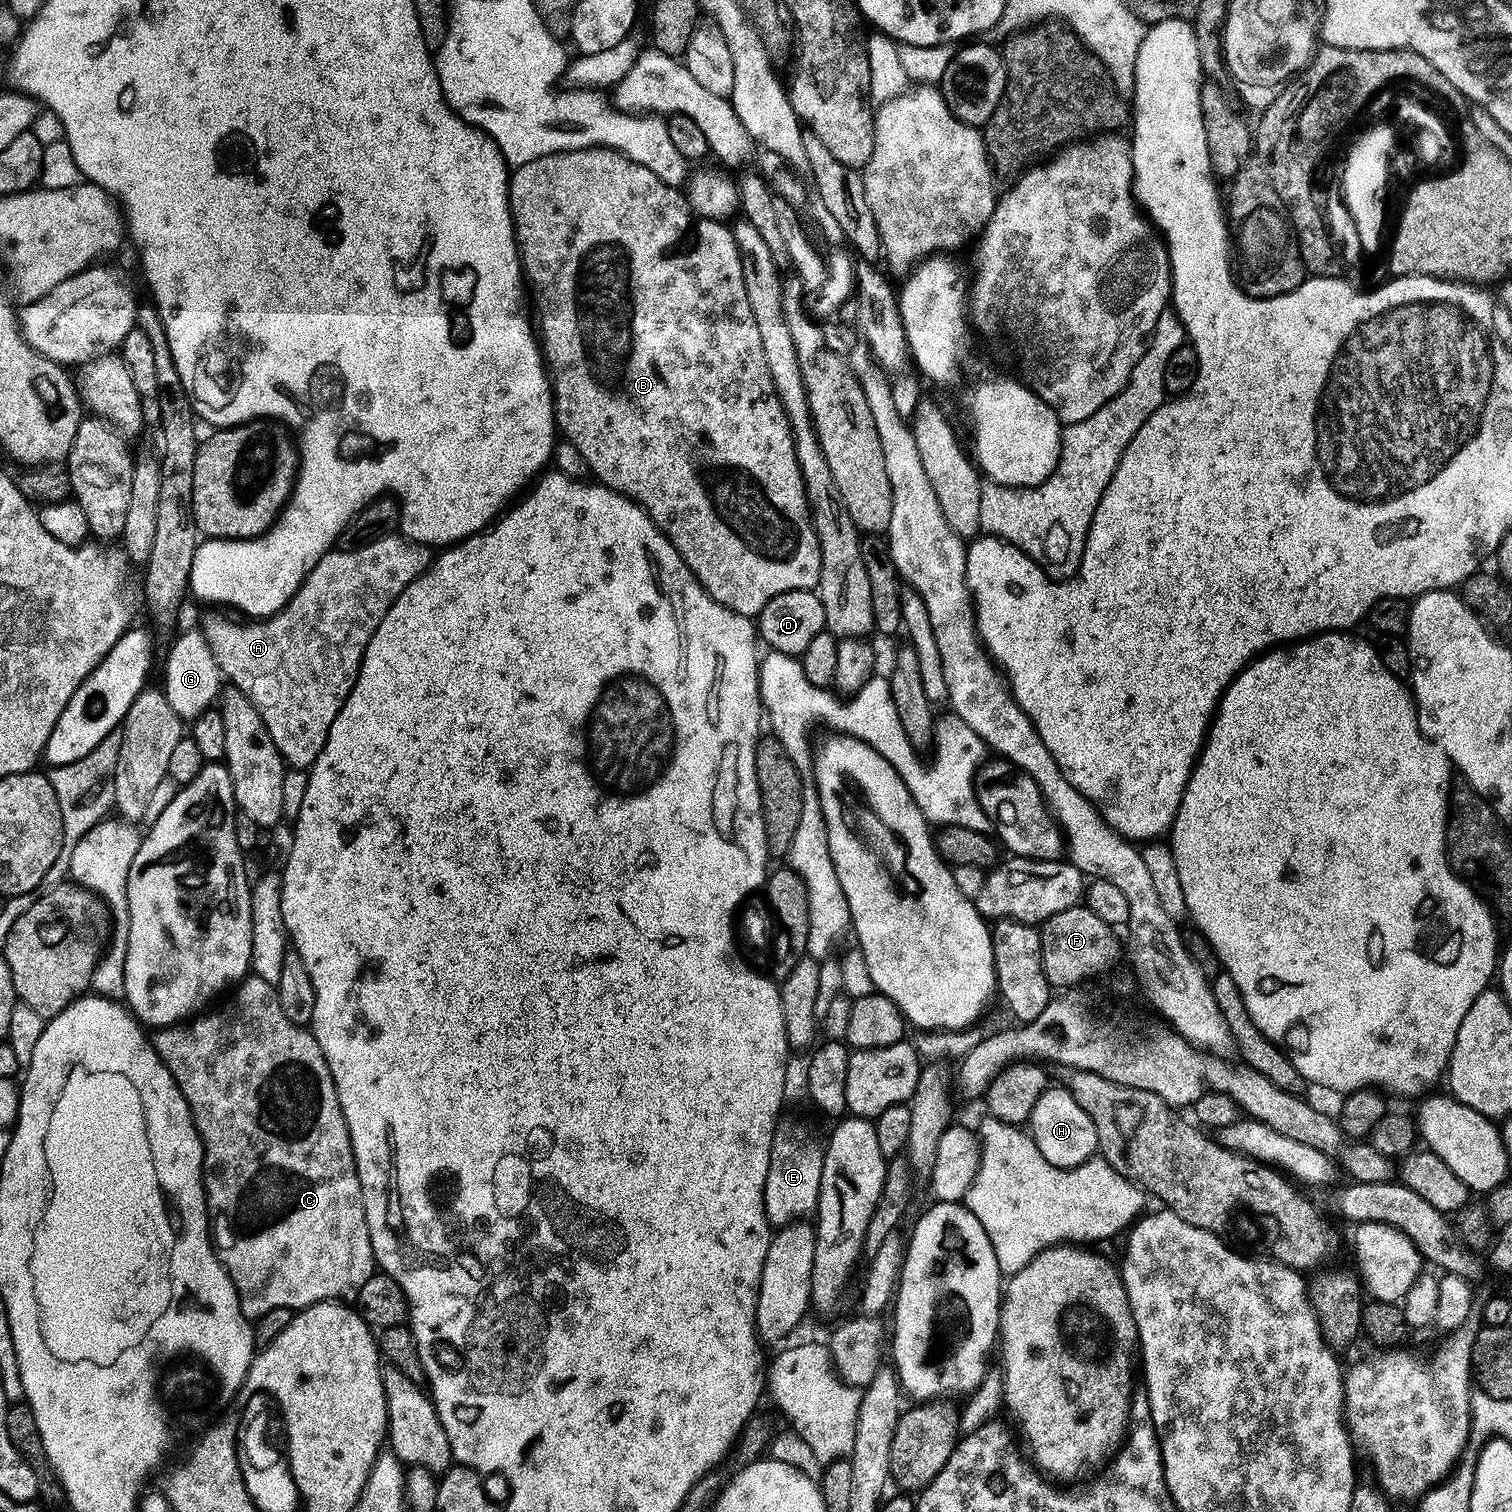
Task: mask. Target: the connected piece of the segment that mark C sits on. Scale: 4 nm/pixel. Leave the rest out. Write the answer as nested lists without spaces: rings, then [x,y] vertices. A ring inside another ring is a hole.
[[[249,974],[235,985],[234,992],[236,997],[217,1012],[208,1010],[187,1022],[159,1029],[155,1033],[154,1043],[156,1053],[172,1072],[174,1082],[178,1082],[192,1111],[192,1121],[195,1122],[198,1134],[204,1142],[204,1197],[208,1203],[208,1231],[212,1237],[212,1247],[216,1250],[216,1257],[220,1259],[220,1265],[228,1271],[230,1282],[234,1282],[242,1314],[252,1322],[257,1316],[266,1314],[266,1310],[299,1310],[312,1304],[321,1304],[323,1300],[351,1301],[358,1294],[358,1290],[362,1290],[366,1278],[370,1278],[373,1272],[377,1271],[378,1265],[366,1226],[366,1210],[362,1202],[360,1179],[356,1173],[356,1159],[352,1153],[346,1118],[342,1114],[336,1083],[332,1081],[330,1066],[322,1054],[322,1046],[318,1046],[315,1036],[307,1027],[290,1022],[290,1018],[286,1018],[286,1013],[278,1002],[275,983],[271,979],[264,979],[259,974]],[[264,1110],[272,1112],[270,1128],[268,1122],[262,1122],[262,1118],[258,1118],[258,1114],[262,1116]]]

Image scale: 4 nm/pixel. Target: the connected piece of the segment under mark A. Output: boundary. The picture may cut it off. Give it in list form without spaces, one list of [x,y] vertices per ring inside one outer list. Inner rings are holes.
[[[389,534],[361,548],[328,552],[316,563],[314,570],[310,570],[310,574],[305,576],[304,581],[300,583],[296,593],[288,599],[288,605],[281,612],[276,612],[267,618],[252,618],[244,622],[248,624],[239,624],[238,621],[227,620],[224,616],[208,616],[205,618],[202,631],[210,650],[214,654],[216,664],[220,667],[221,677],[231,687],[236,688],[242,694],[246,694],[246,698],[252,703],[254,710],[258,710],[258,714],[262,718],[274,746],[280,752],[280,757],[282,757],[288,768],[311,769],[313,762],[322,750],[322,746],[326,746],[326,738],[330,726],[334,726],[334,718],[340,713],[346,698],[354,690],[362,666],[364,651],[374,634],[374,630],[378,630],[378,622],[382,622],[382,618],[386,618],[386,610],[390,610],[390,606],[394,606],[394,602],[402,594],[402,590],[406,590],[406,586],[410,586],[410,582],[414,582],[431,566],[433,559],[434,552],[429,545],[420,544],[417,540],[409,540],[403,534]]]

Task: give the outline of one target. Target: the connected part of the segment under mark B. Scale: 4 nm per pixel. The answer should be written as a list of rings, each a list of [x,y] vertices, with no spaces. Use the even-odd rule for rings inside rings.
[[[583,148],[573,152],[555,152],[546,154],[542,158],[534,158],[525,164],[515,165],[514,171],[508,177],[508,204],[512,207],[512,222],[516,229],[516,246],[520,253],[520,262],[523,275],[532,283],[532,292],[536,295],[536,308],[540,311],[540,324],[538,320],[538,339],[542,345],[544,362],[548,365],[552,382],[552,403],[556,410],[556,422],[561,433],[566,435],[567,443],[572,444],[586,458],[588,471],[599,483],[605,484],[616,492],[629,496],[648,517],[664,533],[678,554],[686,562],[686,566],[694,574],[694,578],[706,589],[708,596],[714,602],[726,606],[732,612],[737,612],[749,618],[759,617],[762,606],[770,602],[783,592],[790,590],[812,590],[820,582],[820,543],[812,525],[812,514],[808,510],[808,495],[804,489],[804,479],[798,466],[798,458],[794,452],[792,441],[792,428],[788,425],[786,414],[782,410],[782,402],[774,388],[774,378],[770,374],[770,366],[766,362],[766,350],[762,348],[762,334],[758,332],[758,322],[754,320],[754,310],[750,308],[750,298],[746,298],[746,282],[742,282],[742,258],[738,254],[738,246],[734,242],[734,234],[727,223],[719,220],[706,220],[698,218],[688,203],[687,195],[677,185],[667,184],[646,166],[634,162],[623,152],[615,148]]]

